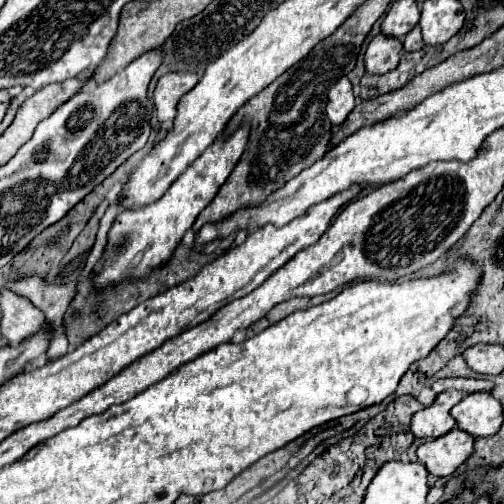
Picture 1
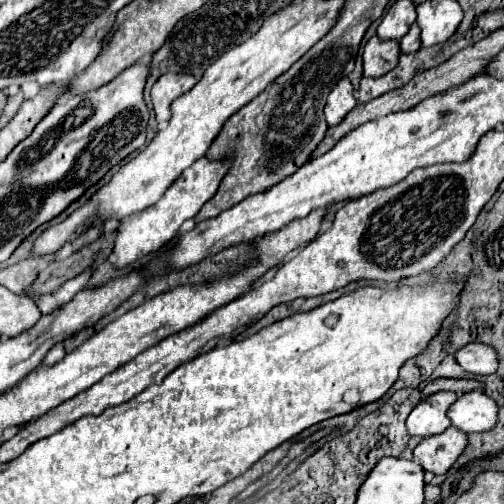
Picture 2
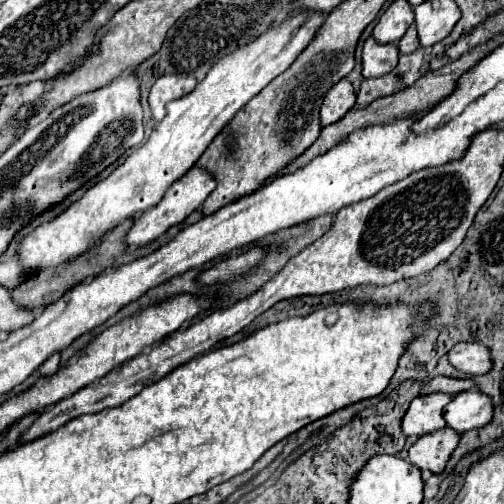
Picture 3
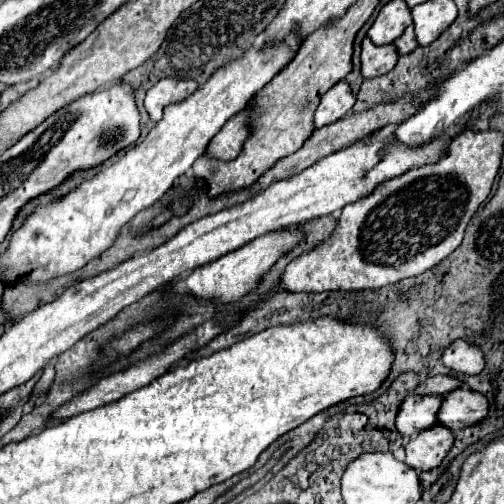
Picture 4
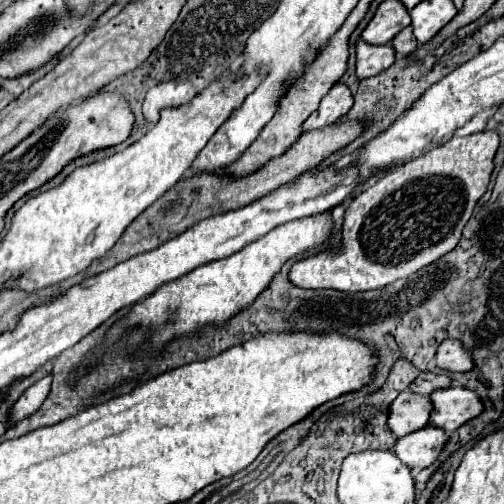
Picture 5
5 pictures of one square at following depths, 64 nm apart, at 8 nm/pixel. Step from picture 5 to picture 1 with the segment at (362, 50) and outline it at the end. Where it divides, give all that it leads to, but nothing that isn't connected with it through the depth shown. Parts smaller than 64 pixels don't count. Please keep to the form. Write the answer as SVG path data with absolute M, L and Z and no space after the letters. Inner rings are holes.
M378 34L372 38L366 50L366 72L368 74L386 74L398 66L402 54L402 42L398 38L388 38Z

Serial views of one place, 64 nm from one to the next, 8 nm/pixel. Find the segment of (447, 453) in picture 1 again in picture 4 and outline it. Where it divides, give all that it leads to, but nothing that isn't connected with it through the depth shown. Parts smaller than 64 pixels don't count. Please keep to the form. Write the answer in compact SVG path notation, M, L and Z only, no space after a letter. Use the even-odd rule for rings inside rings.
M434 426L418 436L410 438L404 446L406 458L404 462L416 470L432 470L438 468L444 460L444 456L450 452L454 444L454 434L444 426Z

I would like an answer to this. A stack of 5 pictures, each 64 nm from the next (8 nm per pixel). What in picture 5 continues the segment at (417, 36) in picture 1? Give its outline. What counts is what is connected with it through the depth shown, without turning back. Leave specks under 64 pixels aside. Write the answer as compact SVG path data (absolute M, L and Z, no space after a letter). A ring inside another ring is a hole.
M410 26L404 28L404 30L392 40L392 46L394 46L394 50L396 50L400 56L408 56L408 54L412 54L412 52L418 48L418 40L414 38L412 28L410 28Z

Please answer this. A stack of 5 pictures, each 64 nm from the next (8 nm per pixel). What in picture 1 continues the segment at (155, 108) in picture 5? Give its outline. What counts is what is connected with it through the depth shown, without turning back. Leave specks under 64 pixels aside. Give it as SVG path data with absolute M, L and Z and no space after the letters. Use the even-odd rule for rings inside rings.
M168 72L164 74L154 90L154 104L158 110L158 120L170 126L176 116L176 106L180 98L198 84L198 74L194 72Z

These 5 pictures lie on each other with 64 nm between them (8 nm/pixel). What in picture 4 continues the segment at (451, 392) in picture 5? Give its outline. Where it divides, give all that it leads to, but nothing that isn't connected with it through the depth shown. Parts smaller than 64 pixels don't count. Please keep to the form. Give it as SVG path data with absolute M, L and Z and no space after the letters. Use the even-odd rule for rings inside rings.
M458 388L444 396L444 402L438 410L438 422L452 432L478 424L488 416L488 400L484 394L472 388Z

